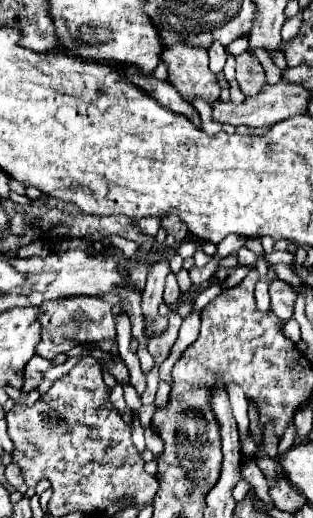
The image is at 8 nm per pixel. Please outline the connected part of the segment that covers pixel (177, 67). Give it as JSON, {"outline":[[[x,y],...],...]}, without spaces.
{"outline":[[[177,44],[163,52],[163,62],[169,66],[169,82],[185,100],[199,96],[207,102],[215,102],[219,98],[221,86],[217,74],[209,70],[207,50]]]}

